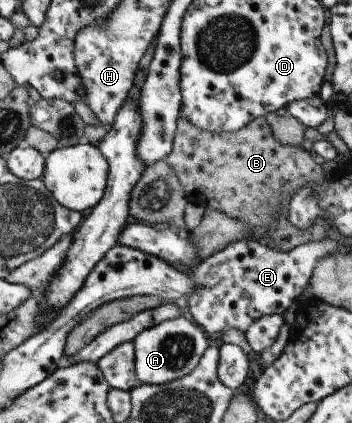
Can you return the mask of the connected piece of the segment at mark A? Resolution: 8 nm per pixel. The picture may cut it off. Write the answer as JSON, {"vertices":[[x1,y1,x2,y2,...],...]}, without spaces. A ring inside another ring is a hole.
{"vertices":[[185,318,167,320,144,329,133,340,135,348,135,375,139,383,160,385,181,379,191,373,207,351,210,343,206,333]]}

